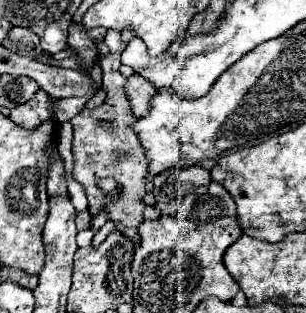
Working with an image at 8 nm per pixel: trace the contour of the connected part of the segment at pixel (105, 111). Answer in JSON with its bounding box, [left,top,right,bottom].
[70,54,148,245]

